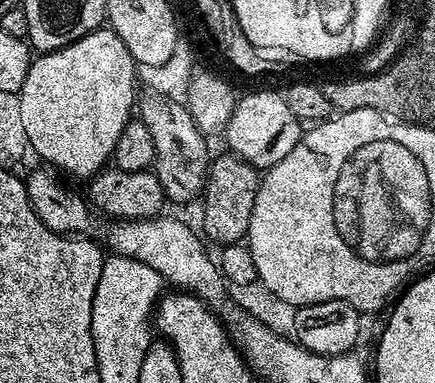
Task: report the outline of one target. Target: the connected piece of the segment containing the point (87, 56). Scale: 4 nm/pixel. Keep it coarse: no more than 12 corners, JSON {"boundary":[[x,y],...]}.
{"boundary":[[107,26],[37,55],[19,90],[26,144],[87,181],[138,104]]}

